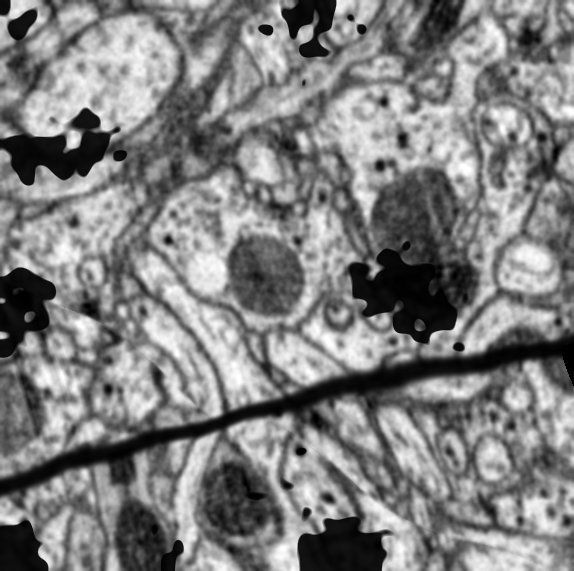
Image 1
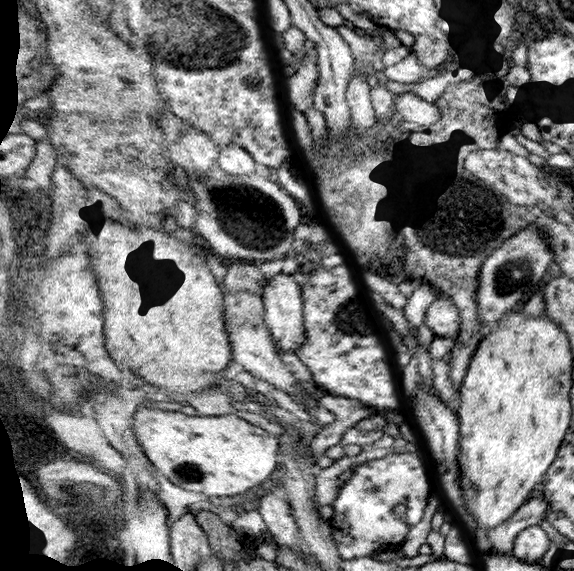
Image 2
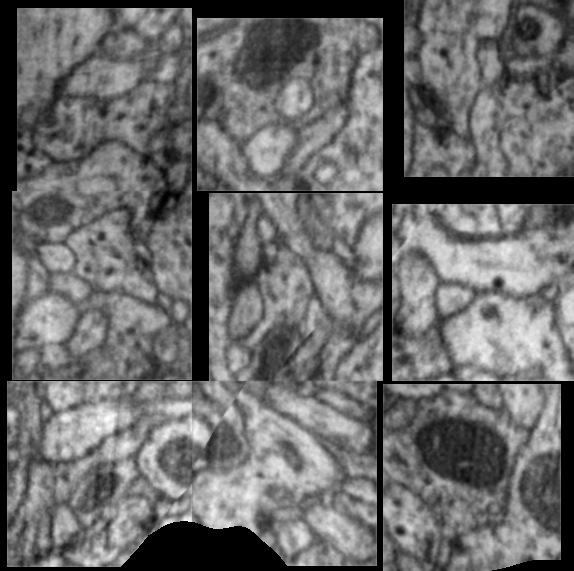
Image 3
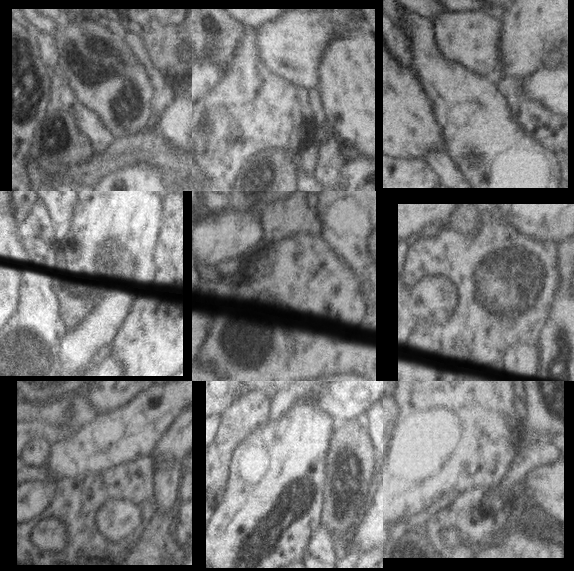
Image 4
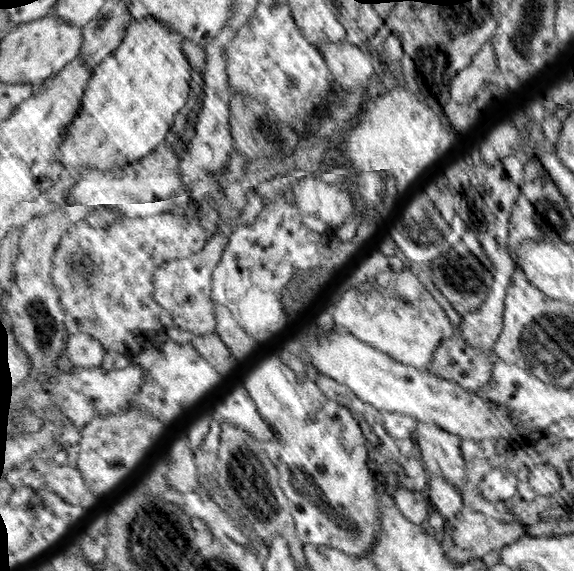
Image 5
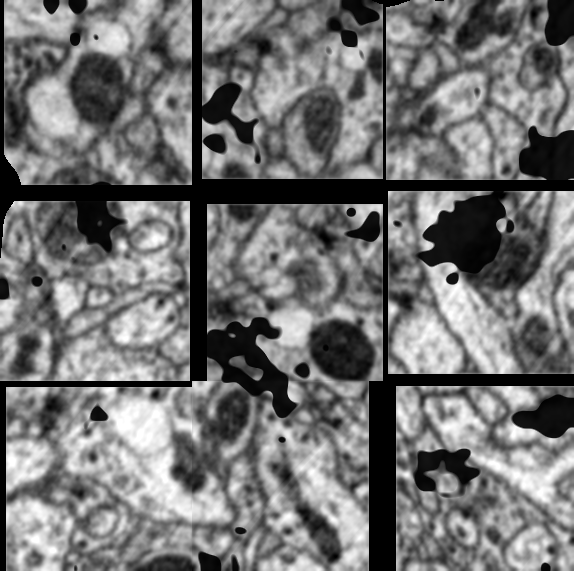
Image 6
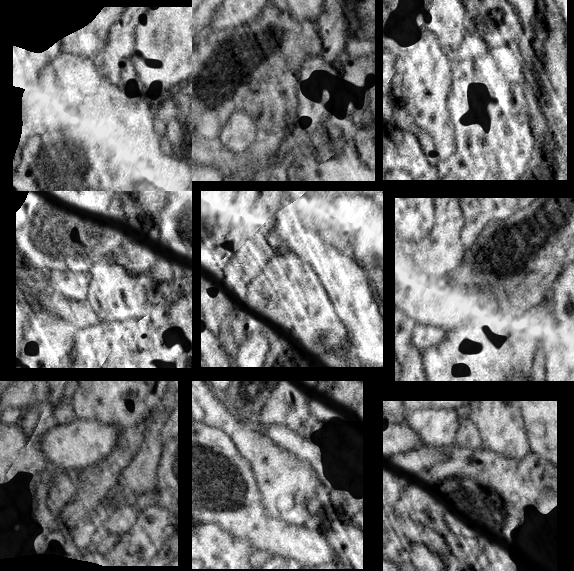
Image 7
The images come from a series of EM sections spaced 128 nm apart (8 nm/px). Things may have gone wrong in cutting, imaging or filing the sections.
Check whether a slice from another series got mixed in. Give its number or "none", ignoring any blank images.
2

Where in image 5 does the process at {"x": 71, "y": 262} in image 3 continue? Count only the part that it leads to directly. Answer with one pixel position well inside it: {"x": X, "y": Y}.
{"x": 86, "y": 352}

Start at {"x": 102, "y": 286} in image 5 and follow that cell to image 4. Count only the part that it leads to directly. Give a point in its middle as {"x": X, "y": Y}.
{"x": 502, "y": 287}

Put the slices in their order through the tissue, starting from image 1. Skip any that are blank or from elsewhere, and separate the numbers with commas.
1, 5, 4, 6, 7, 3

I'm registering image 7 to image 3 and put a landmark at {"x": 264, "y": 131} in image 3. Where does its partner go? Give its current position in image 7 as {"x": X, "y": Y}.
{"x": 210, "y": 163}

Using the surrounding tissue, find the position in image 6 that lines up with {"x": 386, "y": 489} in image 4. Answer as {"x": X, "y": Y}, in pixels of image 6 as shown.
{"x": 171, "y": 465}

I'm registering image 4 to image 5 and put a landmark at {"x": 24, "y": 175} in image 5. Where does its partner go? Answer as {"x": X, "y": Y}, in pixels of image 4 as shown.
{"x": 503, "y": 174}

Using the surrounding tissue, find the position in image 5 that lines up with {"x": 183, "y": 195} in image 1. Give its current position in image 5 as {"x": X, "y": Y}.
{"x": 239, "y": 226}

